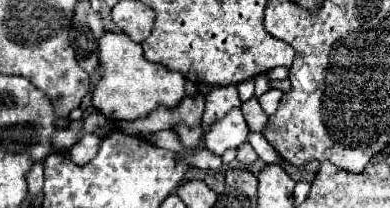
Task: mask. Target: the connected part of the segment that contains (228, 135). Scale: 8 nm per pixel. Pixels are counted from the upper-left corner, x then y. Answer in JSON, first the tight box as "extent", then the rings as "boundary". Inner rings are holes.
{"extent":[205,107,249,155],"boundary":[[[239,107],[231,109],[225,115],[225,119],[211,125],[209,133],[205,135],[207,149],[211,149],[217,155],[223,155],[225,149],[235,149],[243,145],[247,141],[247,135],[249,135],[249,127],[245,123],[243,111]]]}

